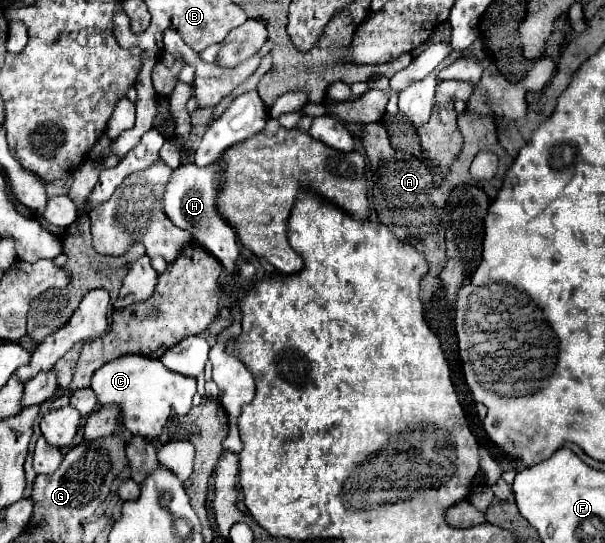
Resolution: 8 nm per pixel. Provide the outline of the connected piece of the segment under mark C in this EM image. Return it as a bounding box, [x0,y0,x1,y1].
[91,355,197,439]

